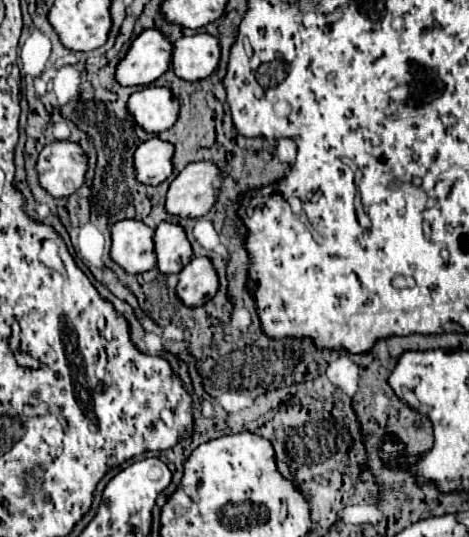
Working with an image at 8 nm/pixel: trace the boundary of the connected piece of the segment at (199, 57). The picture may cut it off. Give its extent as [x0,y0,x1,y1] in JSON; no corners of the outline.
[173,34,221,80]

